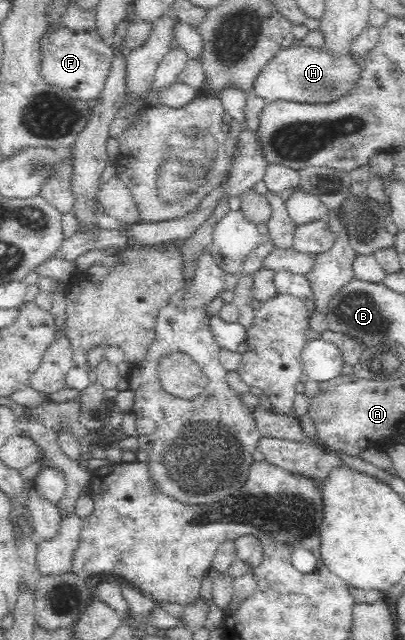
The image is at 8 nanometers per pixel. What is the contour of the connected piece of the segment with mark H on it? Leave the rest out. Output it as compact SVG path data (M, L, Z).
M299 44L288 46L265 66L257 76L253 88L257 96L269 103L289 101L297 103L329 103L337 102L347 96L363 75L364 68L353 58L351 52L333 56L324 45L308 48Z

